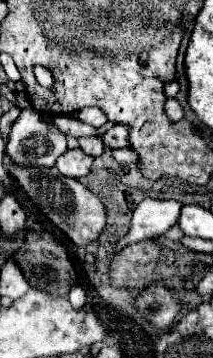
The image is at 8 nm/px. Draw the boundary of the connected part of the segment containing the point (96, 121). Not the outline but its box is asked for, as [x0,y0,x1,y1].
[79,107,107,129]

